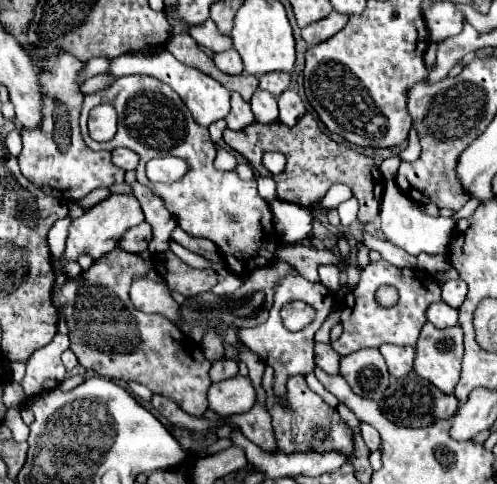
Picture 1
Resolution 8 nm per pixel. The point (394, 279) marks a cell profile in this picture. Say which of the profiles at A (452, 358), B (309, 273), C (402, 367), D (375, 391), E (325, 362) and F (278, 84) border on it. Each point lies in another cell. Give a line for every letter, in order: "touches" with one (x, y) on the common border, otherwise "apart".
A: touches (419, 334)
B: apart
C: touches (396, 345)
D: touches (360, 349)
E: touches (335, 350)
F: apart

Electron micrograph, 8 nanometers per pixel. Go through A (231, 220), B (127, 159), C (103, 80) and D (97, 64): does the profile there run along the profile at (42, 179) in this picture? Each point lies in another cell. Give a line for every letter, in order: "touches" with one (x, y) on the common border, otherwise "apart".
A: touches (93, 149)
B: touches (114, 163)
C: touches (80, 90)
D: touches (78, 74)

